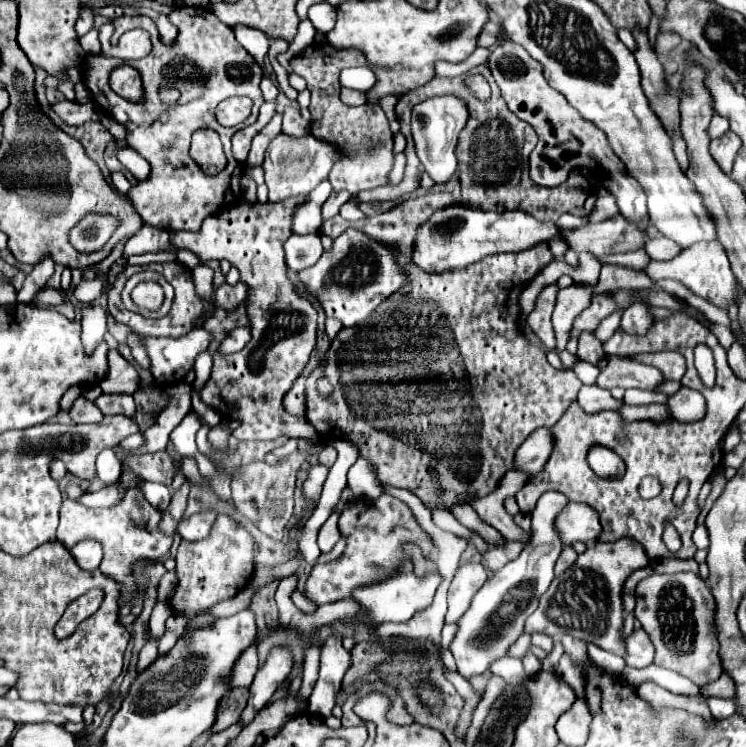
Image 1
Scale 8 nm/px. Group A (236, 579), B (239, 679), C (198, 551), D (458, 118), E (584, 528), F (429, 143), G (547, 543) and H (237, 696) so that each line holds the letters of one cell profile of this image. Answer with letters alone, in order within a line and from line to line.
A C
B
D F
E
G
H

